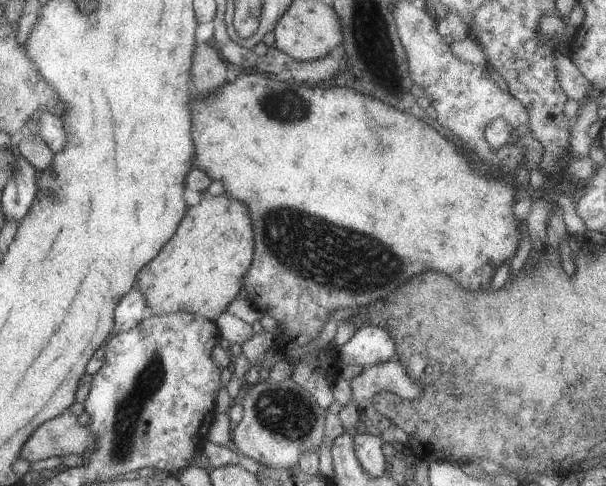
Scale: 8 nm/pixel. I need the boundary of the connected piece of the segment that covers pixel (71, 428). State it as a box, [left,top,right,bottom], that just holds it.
[19,410,95,463]

